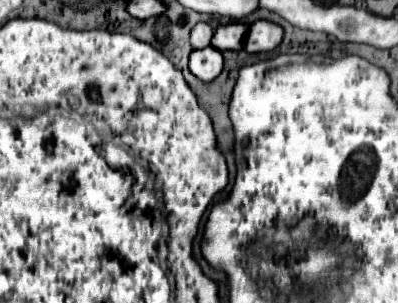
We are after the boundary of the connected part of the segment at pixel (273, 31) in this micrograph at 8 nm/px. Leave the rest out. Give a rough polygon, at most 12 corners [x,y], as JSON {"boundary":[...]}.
{"boundary":[[257,20],[245,38],[247,52],[269,52],[279,46],[283,28]]}

